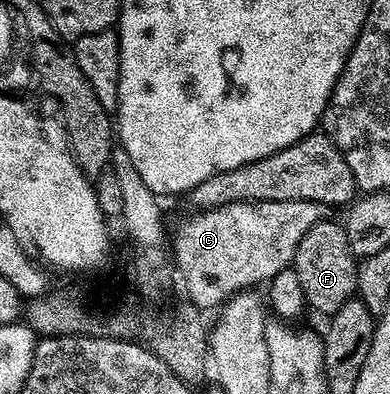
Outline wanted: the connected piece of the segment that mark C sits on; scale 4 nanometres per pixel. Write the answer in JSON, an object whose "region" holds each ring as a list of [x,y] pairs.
{"region":[[[264,201],[259,203],[251,203],[248,205],[225,205],[224,208],[211,209],[207,211],[198,211],[190,217],[182,226],[178,229],[178,238],[173,238],[172,241],[172,261],[176,266],[176,273],[186,280],[186,293],[185,296],[201,311],[208,311],[208,309],[217,310],[219,307],[226,304],[231,297],[237,295],[237,293],[244,293],[255,288],[254,284],[265,286],[271,282],[274,277],[289,270],[294,263],[294,256],[296,255],[297,248],[294,246],[294,231],[290,231],[290,225],[288,225],[288,213],[290,209],[296,209],[296,207],[290,207],[290,201]]]}

